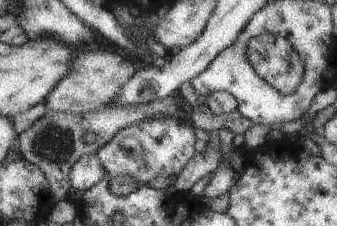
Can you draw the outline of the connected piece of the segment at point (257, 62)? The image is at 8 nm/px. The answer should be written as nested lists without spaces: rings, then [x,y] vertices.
[[[270,33],[252,37],[245,51],[255,73],[281,95],[293,93],[301,83],[302,61],[283,37]]]

